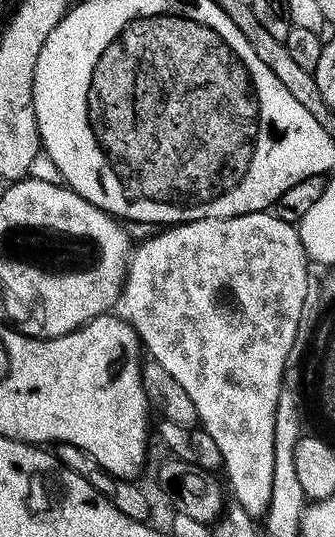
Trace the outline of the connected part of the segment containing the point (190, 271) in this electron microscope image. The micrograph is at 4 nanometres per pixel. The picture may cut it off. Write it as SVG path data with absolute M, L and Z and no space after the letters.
M257 210L251 214L241 214L231 218L205 218L195 222L183 222L171 225L163 234L150 238L133 247L130 264L126 268L126 284L122 288L120 310L127 322L138 334L145 353L153 361L160 364L188 392L188 400L196 404L198 422L201 429L212 440L216 440L216 448L220 448L222 457L221 469L226 470L225 481L228 490L234 493L233 501L244 508L255 520L265 519L266 509L272 500L272 474L274 472L274 441L276 440L276 406L280 400L280 392L284 385L282 373L286 370L286 362L291 361L290 353L296 340L297 328L304 321L302 314L306 310L306 297L310 294L310 270L306 249L298 235L298 227L293 222L280 220L277 214L265 210Z

